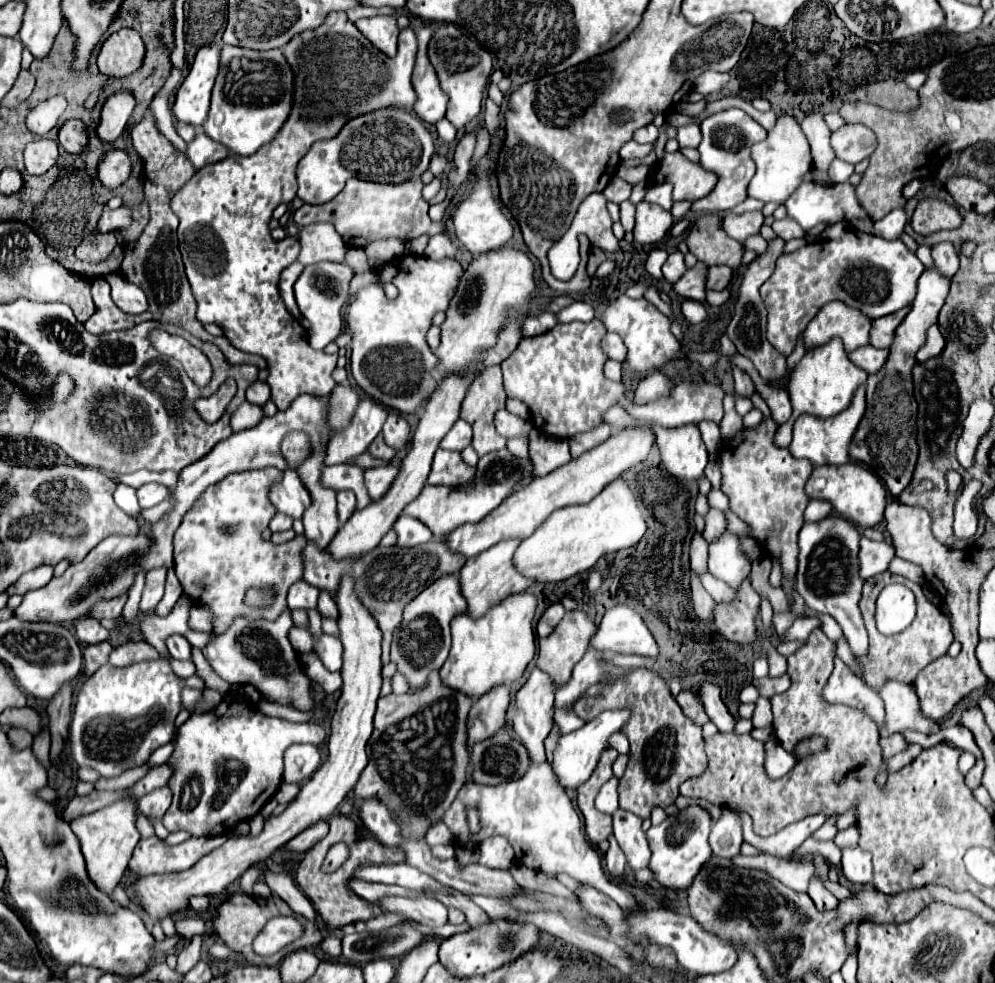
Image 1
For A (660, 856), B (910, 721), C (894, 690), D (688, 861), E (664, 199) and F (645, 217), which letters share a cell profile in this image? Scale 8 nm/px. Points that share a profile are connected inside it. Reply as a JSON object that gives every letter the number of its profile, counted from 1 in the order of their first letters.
{"A":1,"B":2,"C":2,"D":1,"E":3,"F":4}

